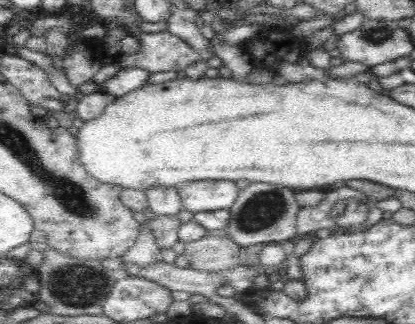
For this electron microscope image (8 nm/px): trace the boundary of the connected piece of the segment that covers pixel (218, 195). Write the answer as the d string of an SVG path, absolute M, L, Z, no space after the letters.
M195 180L177 186L184 210L213 212L233 206L240 189L230 180Z

